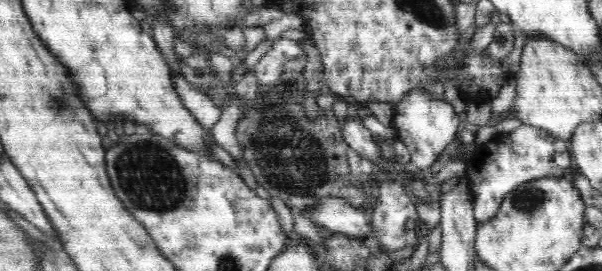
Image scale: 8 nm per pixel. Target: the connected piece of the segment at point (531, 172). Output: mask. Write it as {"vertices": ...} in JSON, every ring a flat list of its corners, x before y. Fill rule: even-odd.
{"vertices":[[524,124,511,133,496,136,485,143,466,162,466,166,466,175,463,181,465,189,472,196,474,218,478,223,489,221,491,217,495,217,495,213,499,211,501,201,505,199,507,193,519,188,519,185,543,177,563,178,567,171,572,172,575,169,575,163,571,158,567,141,553,137,547,132,547,129,544,130]]}

